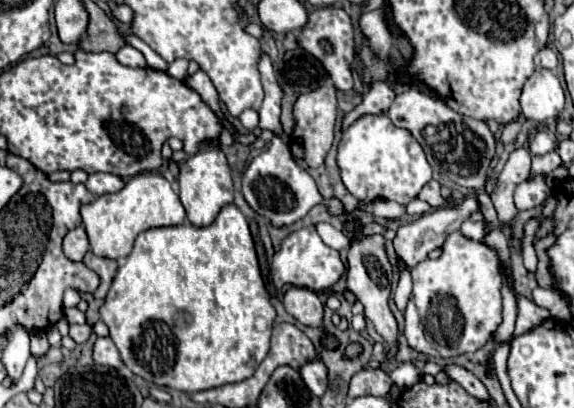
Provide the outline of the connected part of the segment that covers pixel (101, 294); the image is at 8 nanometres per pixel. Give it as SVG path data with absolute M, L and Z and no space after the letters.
M87 254L85 258L83 258L83 264L87 266L87 268L91 268L91 270L95 270L97 274L99 274L99 278L101 278L101 284L99 284L99 288L95 290L95 298L105 298L105 294L107 294L107 290L109 290L109 286L111 286L111 280L113 280L113 276L115 276L115 272L117 272L117 262L115 260L109 260L109 258L99 258L99 256L95 256L95 254Z

